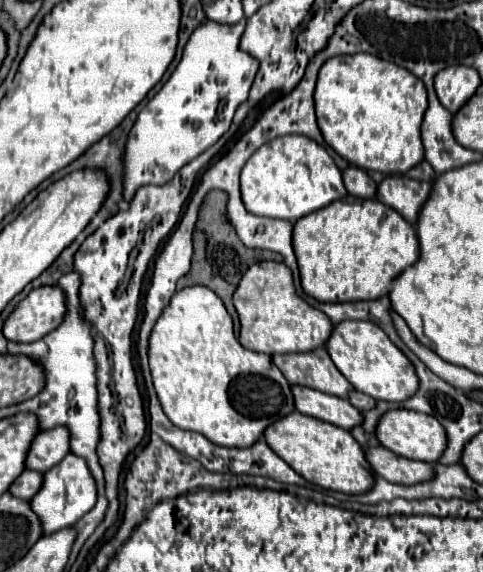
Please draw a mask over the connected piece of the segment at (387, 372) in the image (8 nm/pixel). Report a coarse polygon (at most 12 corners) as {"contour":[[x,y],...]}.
{"contour":[[370,321],[334,325],[326,351],[354,389],[404,401],[408,357]]}

